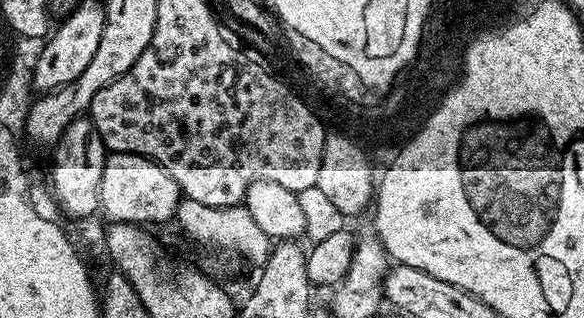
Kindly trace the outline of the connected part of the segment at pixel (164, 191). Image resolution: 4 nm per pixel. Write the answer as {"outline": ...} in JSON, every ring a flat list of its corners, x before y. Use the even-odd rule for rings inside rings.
{"outline":[[109,153,103,163,103,179,99,182,100,212,106,213,110,222,122,221,128,225,154,227,160,221,172,222,177,216,177,208,181,206,183,194,179,183,171,179,171,175,162,165,149,160,148,157,136,157,133,153]]}

